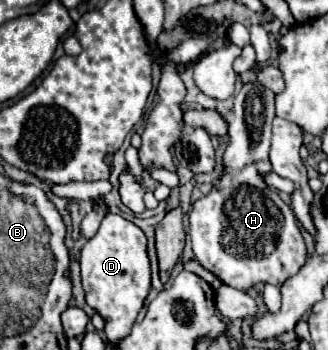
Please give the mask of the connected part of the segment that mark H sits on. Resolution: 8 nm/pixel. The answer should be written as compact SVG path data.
M256 82L244 84L234 100L234 116L222 156L224 172L212 190L192 204L188 214L194 258L224 284L242 292L258 282L280 286L306 262L306 244L292 208L264 180L266 172L272 170L268 154L274 116L274 94Z

